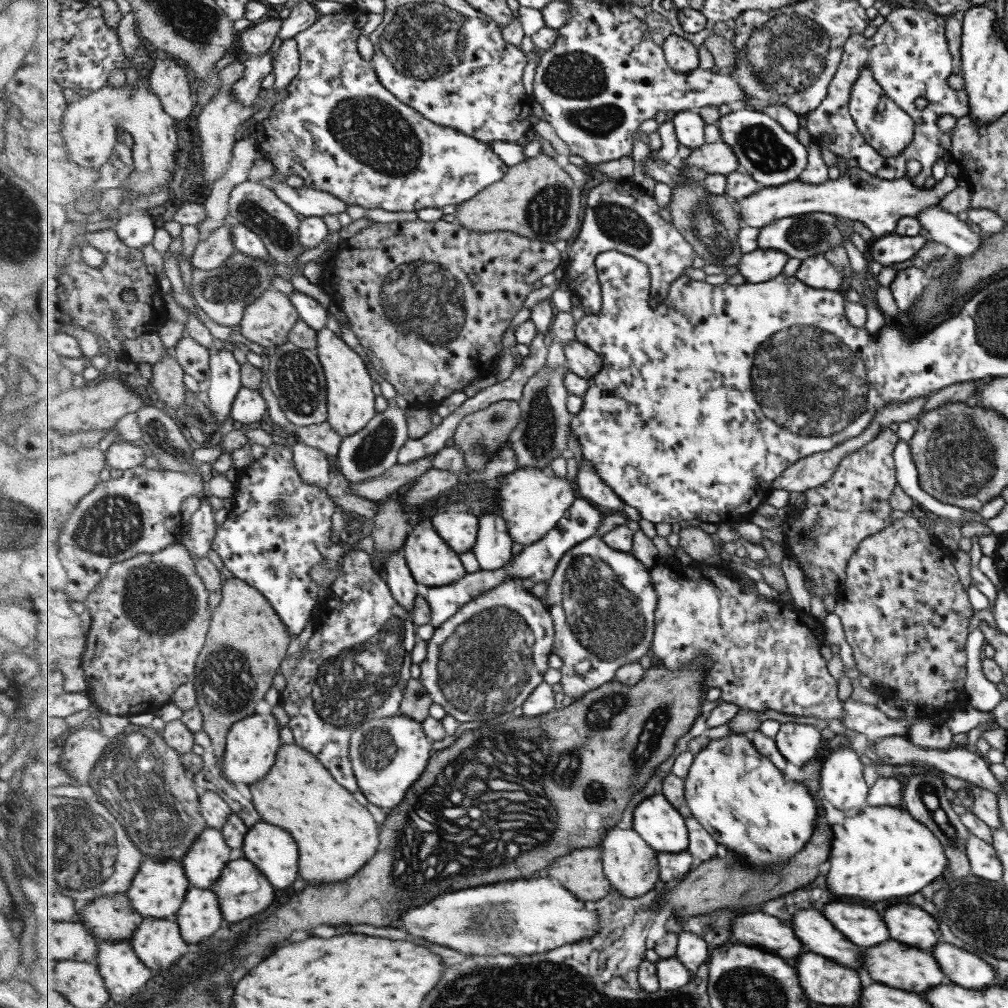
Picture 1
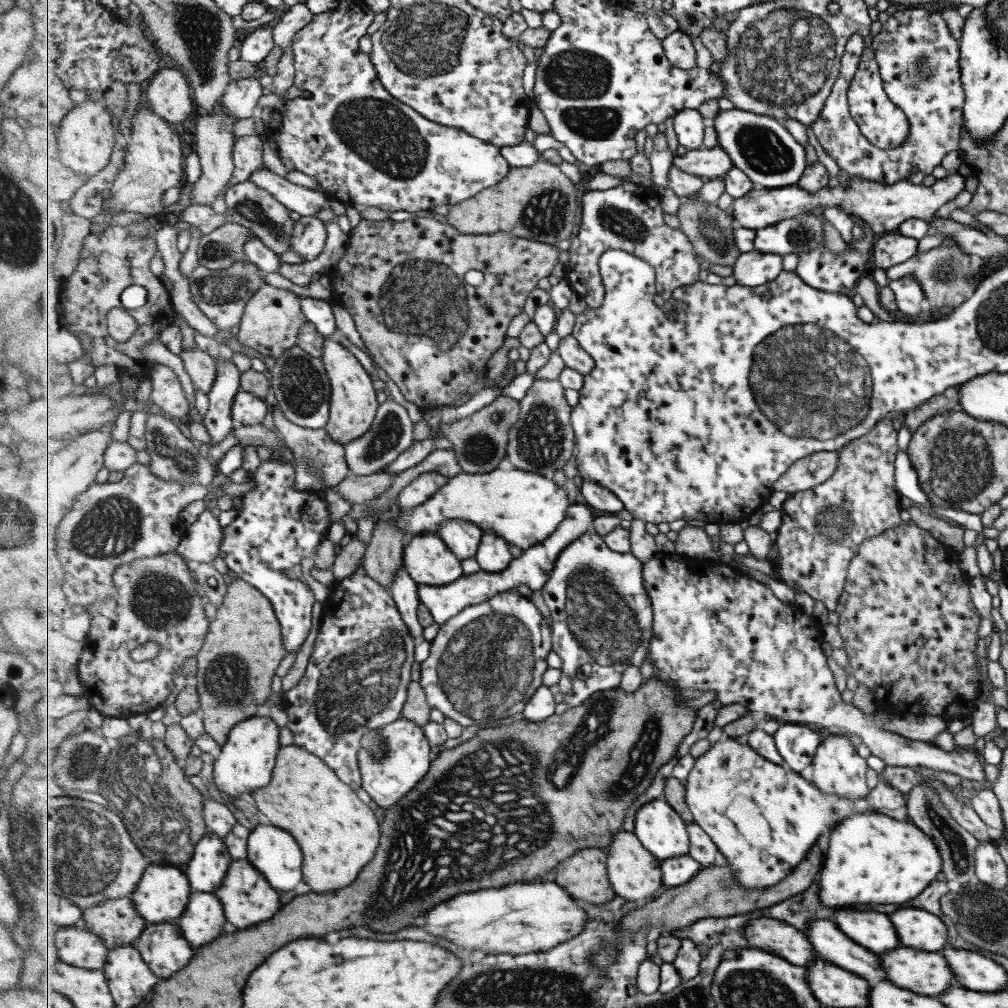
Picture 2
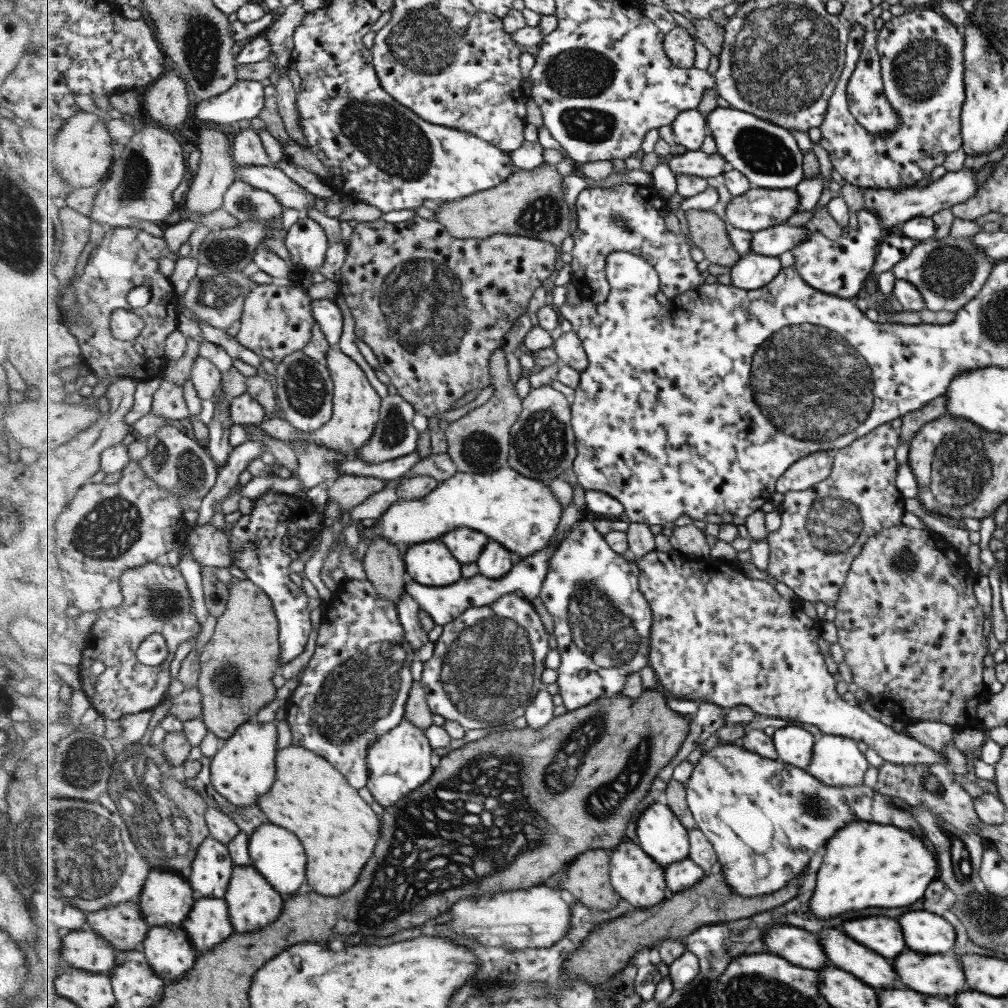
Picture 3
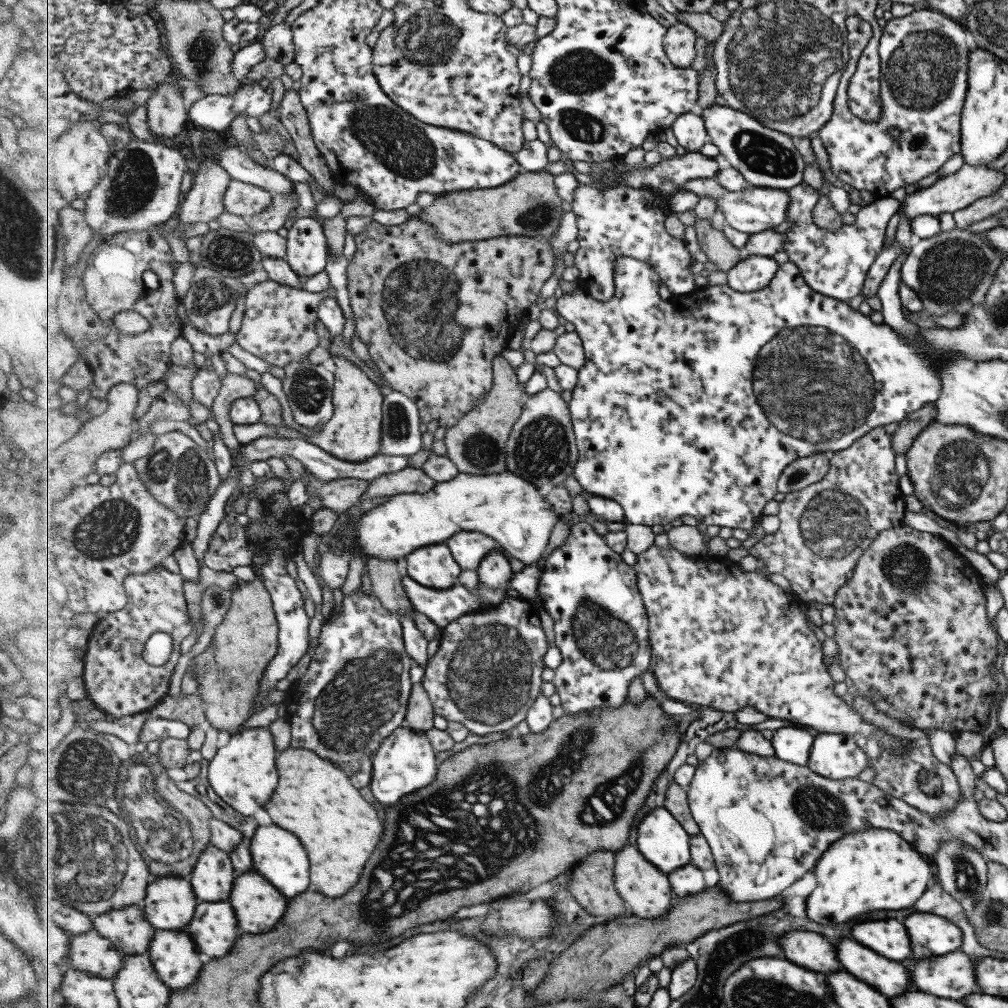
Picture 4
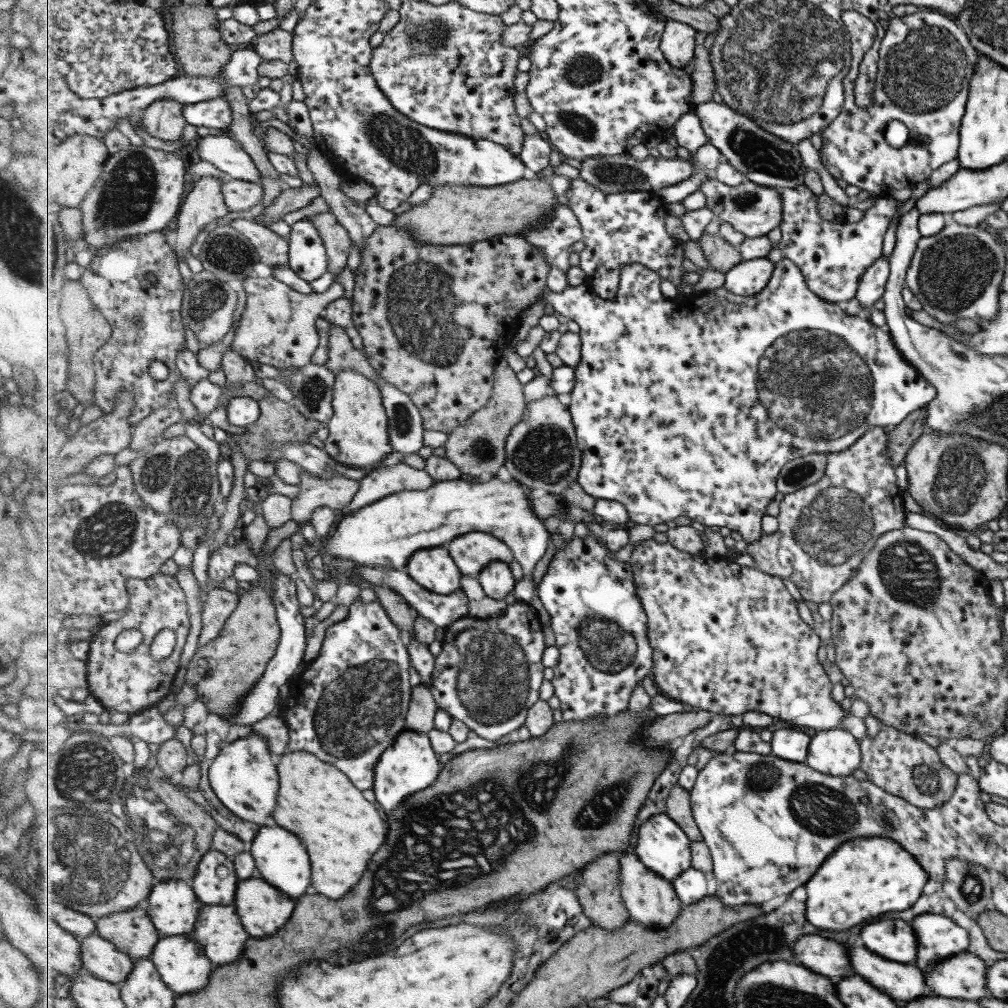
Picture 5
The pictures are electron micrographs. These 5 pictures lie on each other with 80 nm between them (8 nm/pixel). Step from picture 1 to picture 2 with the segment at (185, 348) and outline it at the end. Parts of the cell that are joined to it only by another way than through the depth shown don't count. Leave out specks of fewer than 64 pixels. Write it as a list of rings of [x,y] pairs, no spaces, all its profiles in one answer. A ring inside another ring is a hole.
[[[198,347],[184,348],[180,355],[196,388],[208,395],[217,378],[217,360]]]

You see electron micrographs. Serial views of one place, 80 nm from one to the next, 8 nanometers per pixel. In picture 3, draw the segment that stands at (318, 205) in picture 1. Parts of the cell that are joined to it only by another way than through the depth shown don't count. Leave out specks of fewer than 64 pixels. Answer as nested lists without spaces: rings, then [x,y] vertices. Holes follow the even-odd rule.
[[[234,160],[234,165],[236,166],[237,174],[243,181],[260,188],[261,190],[274,194],[276,199],[284,207],[309,212],[309,210],[315,206],[315,195],[310,193],[306,188],[303,188],[300,184],[297,184],[294,180],[291,180],[279,167],[253,164],[242,166],[242,164],[236,164],[236,160]]]

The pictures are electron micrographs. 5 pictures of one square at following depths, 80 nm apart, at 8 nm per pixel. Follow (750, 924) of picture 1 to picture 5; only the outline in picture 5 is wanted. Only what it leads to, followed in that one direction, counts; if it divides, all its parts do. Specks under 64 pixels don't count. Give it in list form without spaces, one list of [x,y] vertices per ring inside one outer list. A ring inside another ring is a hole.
[[[804,934],[794,942],[793,955],[797,958],[797,964],[804,965],[813,973],[833,978],[833,976],[849,976],[853,970],[849,968],[847,952],[843,946],[839,946],[833,940],[815,936],[815,934]]]

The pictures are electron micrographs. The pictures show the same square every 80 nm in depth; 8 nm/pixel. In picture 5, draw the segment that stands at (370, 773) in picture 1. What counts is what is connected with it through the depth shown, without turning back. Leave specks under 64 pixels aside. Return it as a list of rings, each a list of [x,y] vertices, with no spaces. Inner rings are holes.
[[[403,731],[376,764],[376,784],[372,788],[377,802],[384,810],[395,810],[406,798],[425,790],[441,774],[444,759],[436,754],[428,733]]]

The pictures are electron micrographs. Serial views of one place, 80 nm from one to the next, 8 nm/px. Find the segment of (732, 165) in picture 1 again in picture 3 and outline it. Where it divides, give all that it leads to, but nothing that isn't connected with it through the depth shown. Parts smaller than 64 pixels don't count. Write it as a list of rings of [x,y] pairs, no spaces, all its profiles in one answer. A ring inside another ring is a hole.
[[[686,150],[680,155],[675,154],[668,163],[676,176],[678,174],[686,174],[713,178],[713,176],[724,174],[727,159],[719,151],[707,154],[702,150]]]

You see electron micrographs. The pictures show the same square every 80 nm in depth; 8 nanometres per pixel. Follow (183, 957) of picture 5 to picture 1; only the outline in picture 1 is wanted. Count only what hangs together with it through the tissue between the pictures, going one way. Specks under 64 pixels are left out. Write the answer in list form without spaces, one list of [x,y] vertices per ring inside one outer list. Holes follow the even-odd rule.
[[[144,917],[130,943],[139,959],[148,968],[156,971],[169,968],[189,950],[189,942],[180,933],[178,922],[173,918]]]

